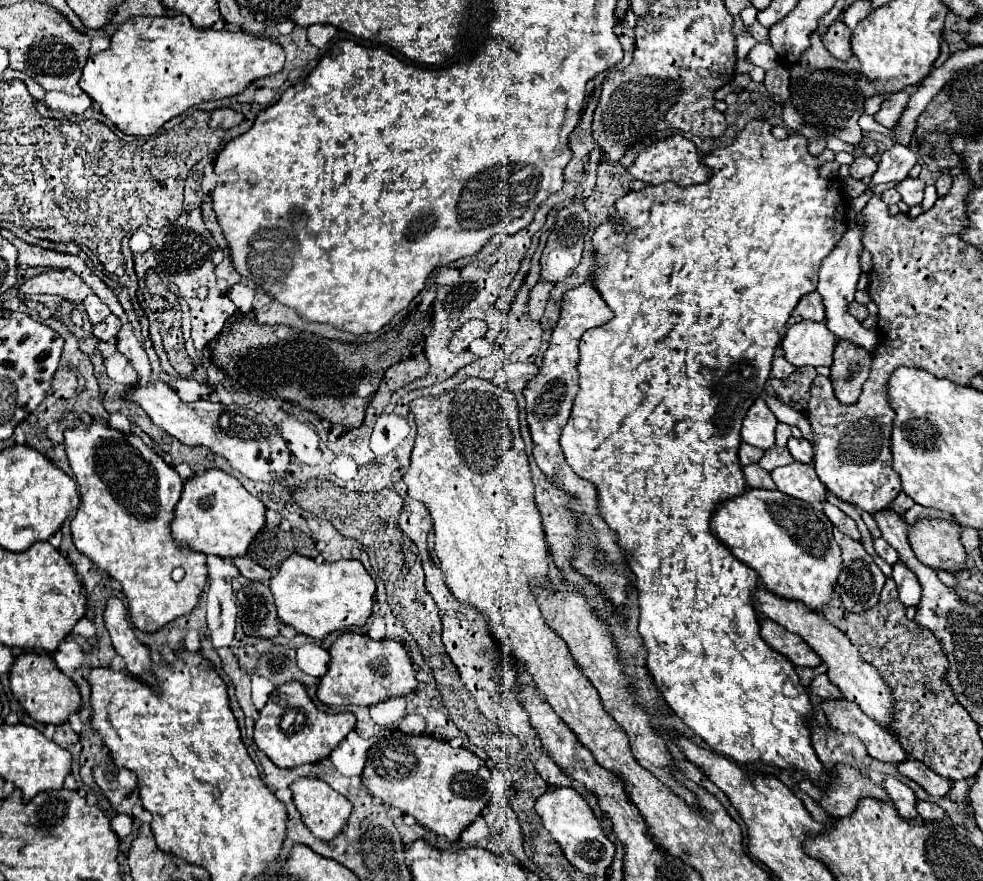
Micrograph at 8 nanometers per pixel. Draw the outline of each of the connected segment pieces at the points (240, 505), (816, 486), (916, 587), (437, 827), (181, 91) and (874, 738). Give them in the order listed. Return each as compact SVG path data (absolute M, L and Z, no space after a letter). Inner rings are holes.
M212 468L184 482L182 496L174 508L172 536L180 546L220 558L244 556L256 532L264 526L266 506L254 498L238 478Z
M792 462L788 466L774 468L770 476L776 482L776 488L792 498L804 500L808 504L826 500L826 486L820 482L814 472L814 466L810 464Z
M896 562L892 578L898 586L898 596L900 596L902 604L904 606L918 606L918 602L922 598L922 586L920 586L916 574L912 570L908 570L906 564Z
M390 730L370 748L362 772L362 784L372 796L380 798L386 806L400 808L404 814L414 816L422 826L430 828L438 836L444 836L446 840L458 840L460 832L482 812L494 792L494 782L486 764L470 750L452 748L446 740L436 740L428 734L410 736L400 730Z
M184 14L176 16L138 16L126 20L112 36L110 36L110 48L92 54L90 60L84 66L80 88L96 102L100 104L100 110L104 116L108 116L116 128L120 128L124 134L132 136L152 136L164 122L170 118L186 112L190 106L206 102L206 100L218 100L240 94L248 84L252 84L258 78L278 74L284 66L284 50L278 42L272 42L270 38L262 34L250 34L250 32L230 32L230 30L212 30L212 28L196 28Z
M844 698L838 700L822 700L822 710L836 730L844 734L854 734L862 740L868 754L876 760L884 762L902 762L906 758L902 746L896 736L882 730L870 716L866 716L854 702Z

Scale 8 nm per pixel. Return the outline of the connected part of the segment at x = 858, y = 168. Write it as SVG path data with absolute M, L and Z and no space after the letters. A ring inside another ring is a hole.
M866 154L856 156L854 162L850 164L850 178L862 180L866 176L872 176L876 172L876 168L878 168L878 164L870 156L866 156Z

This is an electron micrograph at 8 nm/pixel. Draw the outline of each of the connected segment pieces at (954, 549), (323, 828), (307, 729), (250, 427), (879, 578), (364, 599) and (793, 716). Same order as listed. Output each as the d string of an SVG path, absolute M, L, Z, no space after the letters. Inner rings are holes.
M918 520L908 532L908 540L922 564L946 572L964 568L966 550L960 542L958 524L948 520Z
M298 778L290 790L302 822L320 840L334 838L352 812L352 804L320 778Z
M286 682L270 694L270 700L260 710L260 718L254 726L254 742L276 766L294 768L326 758L354 724L356 716L352 712L322 712L316 708L302 682Z
M152 382L146 386L136 386L128 390L128 398L138 402L140 408L150 416L150 420L166 430L170 436L178 438L186 446L206 446L214 454L224 456L234 470L242 472L246 478L256 482L284 482L290 476L290 462L292 452L288 450L286 440L278 432L278 426L266 416L258 414L250 408L230 404L224 406L220 402L210 400L196 400L196 402L182 402L174 390L170 390L164 382Z
M834 528L834 540L838 542L844 560L836 592L848 612L864 612L878 602L886 576L876 566L874 558L864 550L862 542L852 540L838 528Z
M296 552L282 562L268 584L274 594L280 620L294 626L300 634L316 640L348 626L362 626L372 614L372 598L376 592L376 584L362 562L338 560L318 564L314 558L306 558Z
M752 120L736 136L732 146L718 148L704 156L706 166L712 168L712 176L708 182L688 187L679 187L673 182L666 182L656 186L650 185L636 192L628 192L616 202L616 212L610 216L610 220L596 228L592 236L592 244L596 248L596 264L592 266L590 276L594 278L596 288L600 288L600 294L606 300L606 304L612 308L614 318L600 328L588 330L580 338L580 362L578 362L580 392L574 400L570 420L562 430L560 444L566 462L572 466L572 470L596 486L598 512L606 520L606 524L614 528L618 536L618 546L626 552L624 554L626 562L636 576L640 608L638 630L648 652L646 668L652 674L656 686L662 690L662 696L672 708L672 712L690 730L694 730L714 752L728 756L742 766L762 762L766 766L802 772L804 778L812 780L818 788L826 790L828 782L824 782L826 780L824 768L810 740L812 732L808 720L814 716L814 706L808 696L808 688L800 684L794 664L776 650L772 650L760 636L760 622L756 610L758 574L750 566L736 560L732 552L710 530L710 516L714 514L718 504L742 496L748 490L742 474L742 464L738 460L738 448L742 442L740 438L742 420L748 408L764 390L766 380L770 378L774 350L782 342L782 330L786 330L792 310L796 308L798 300L804 294L816 290L822 260L834 250L834 244L846 230L846 200L842 194L842 184L832 178L822 180L818 176L818 166L822 162L834 160L834 154L830 150L824 150L818 158L814 158L808 152L808 142L804 136L792 134L790 138L776 140L770 134L770 128L772 126L764 120Z

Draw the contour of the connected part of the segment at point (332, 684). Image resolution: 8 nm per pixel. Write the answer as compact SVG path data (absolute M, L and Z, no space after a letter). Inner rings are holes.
M344 632L330 646L330 664L328 672L320 678L318 700L328 706L370 706L392 696L406 696L416 690L418 680L408 658L408 650L402 642L396 640L372 640L366 634Z

